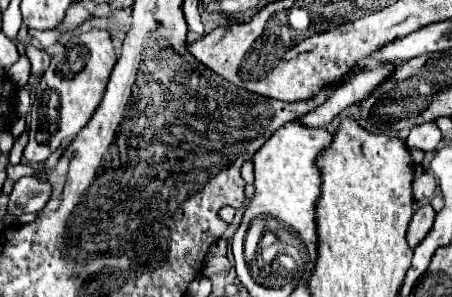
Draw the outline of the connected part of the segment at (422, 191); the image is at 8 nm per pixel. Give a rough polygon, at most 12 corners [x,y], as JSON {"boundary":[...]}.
{"boundary":[[423,173],[413,181],[417,201],[435,195],[435,177]]}

